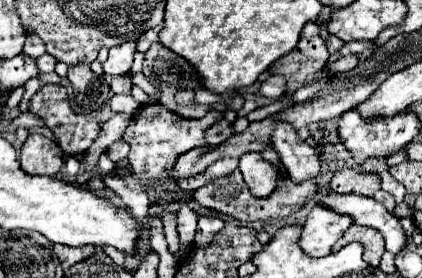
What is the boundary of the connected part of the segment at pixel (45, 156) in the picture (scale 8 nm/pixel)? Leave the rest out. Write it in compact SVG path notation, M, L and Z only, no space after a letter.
M28 135L20 149L20 165L28 175L56 175L62 165L62 149L44 135Z

